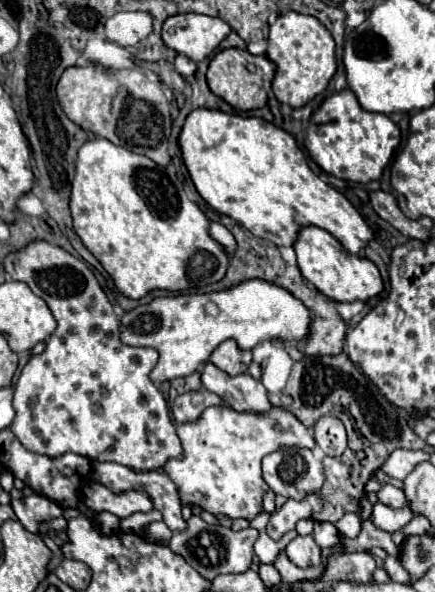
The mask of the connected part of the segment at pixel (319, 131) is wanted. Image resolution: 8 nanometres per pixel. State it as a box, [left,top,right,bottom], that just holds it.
[305,89,399,183]

